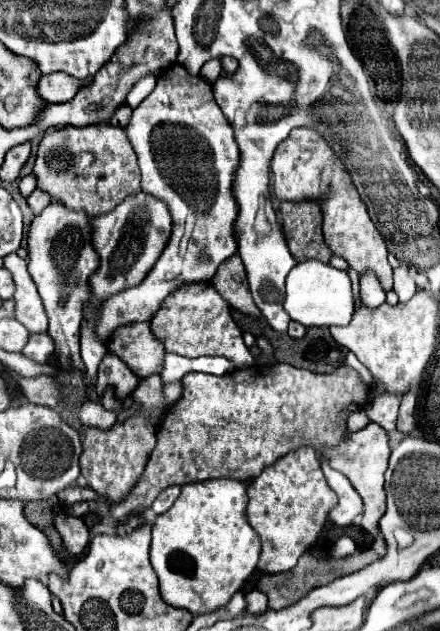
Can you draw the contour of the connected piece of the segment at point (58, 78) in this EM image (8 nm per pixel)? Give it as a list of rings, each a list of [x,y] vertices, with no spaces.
[[[49,73],[49,75],[41,77],[37,91],[47,103],[65,103],[75,97],[75,93],[81,85],[83,83],[79,79],[75,79],[67,73]]]

